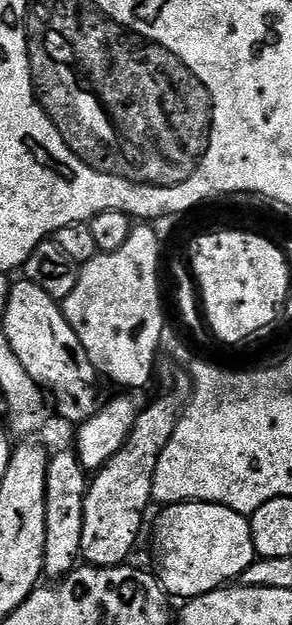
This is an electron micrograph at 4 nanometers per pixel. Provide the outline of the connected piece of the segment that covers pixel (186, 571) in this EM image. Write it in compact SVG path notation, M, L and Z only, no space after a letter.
M192 501L189 503L172 503L164 506L163 511L159 515L159 520L155 523L155 567L159 584L167 592L168 596L179 598L179 601L186 601L189 599L196 599L210 591L217 591L220 587L230 584L232 581L238 580L245 573L245 569L249 569L249 565L254 563L257 556L255 554L255 546L253 545L253 537L251 536L251 524L248 516L239 515L233 509L229 509L220 503L200 503Z

